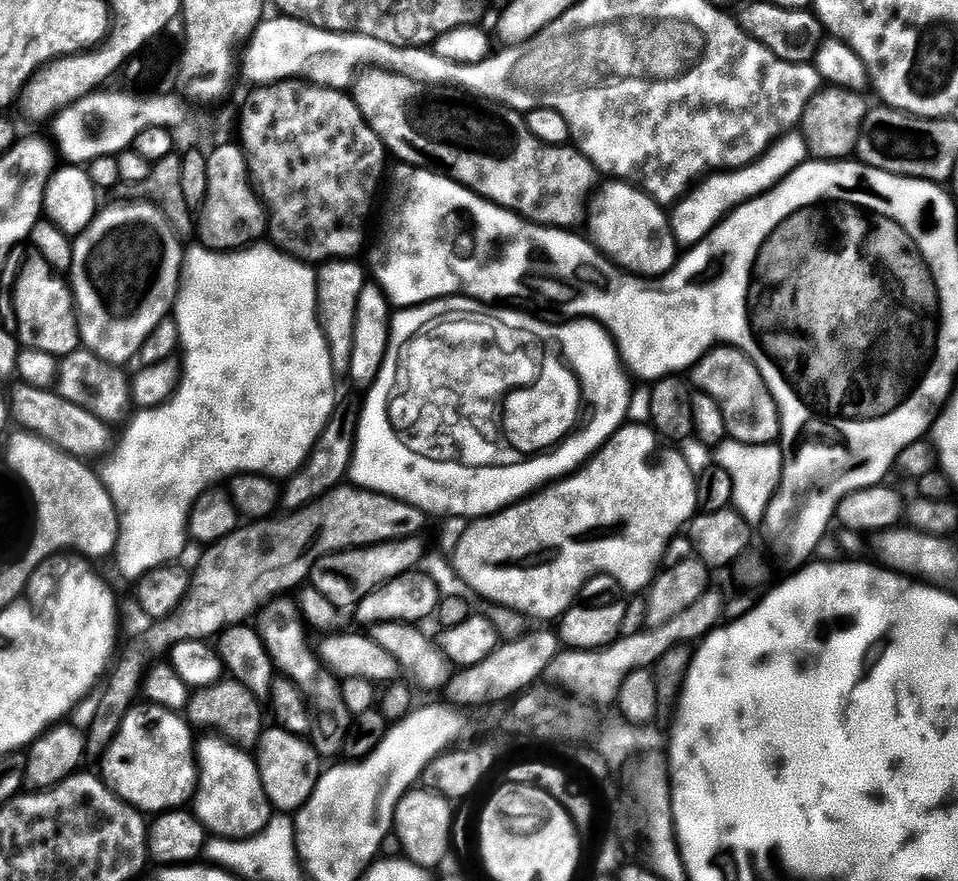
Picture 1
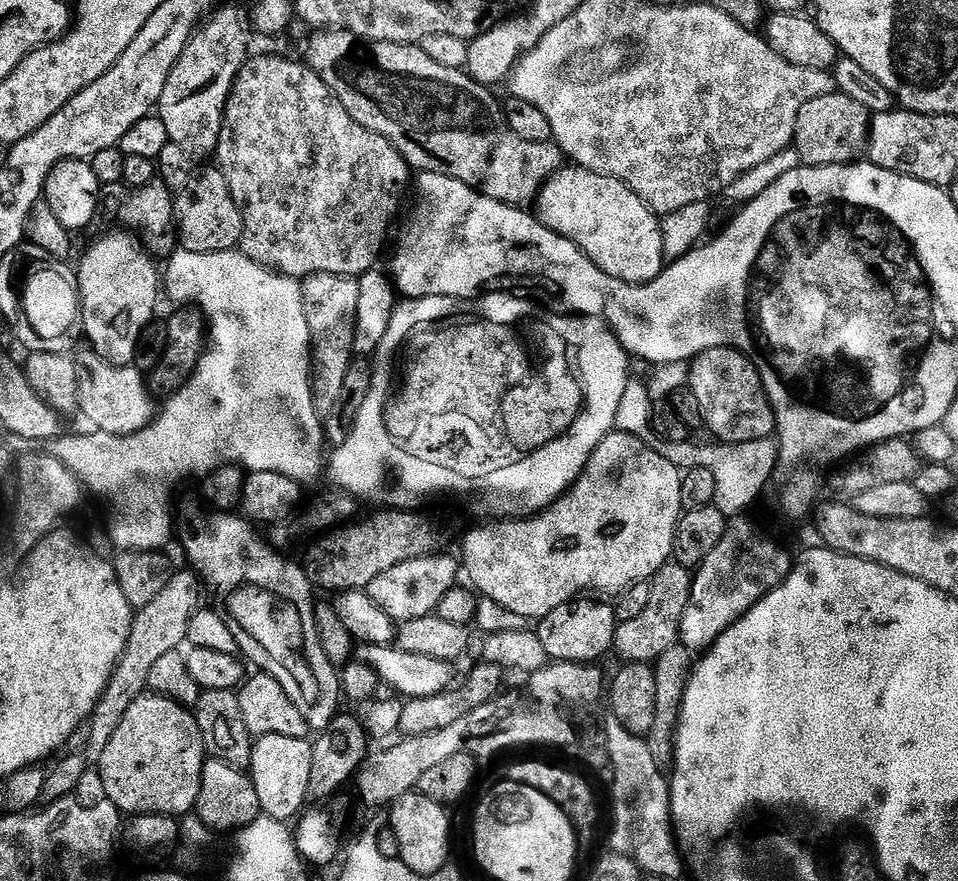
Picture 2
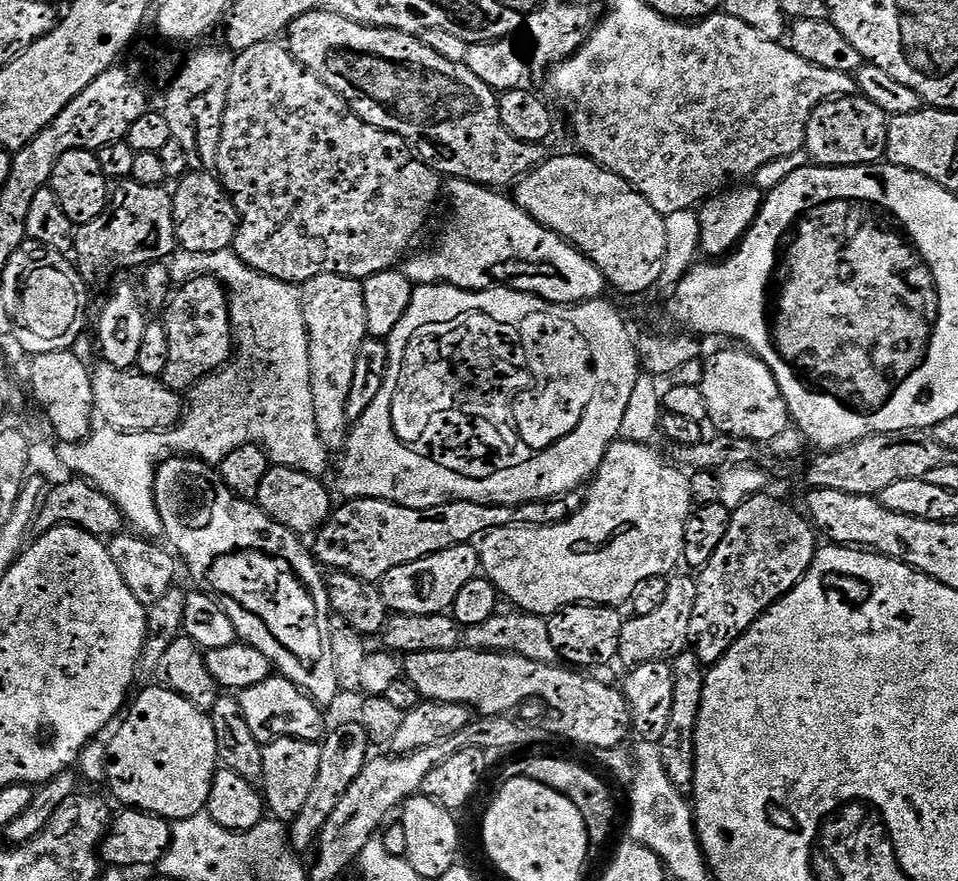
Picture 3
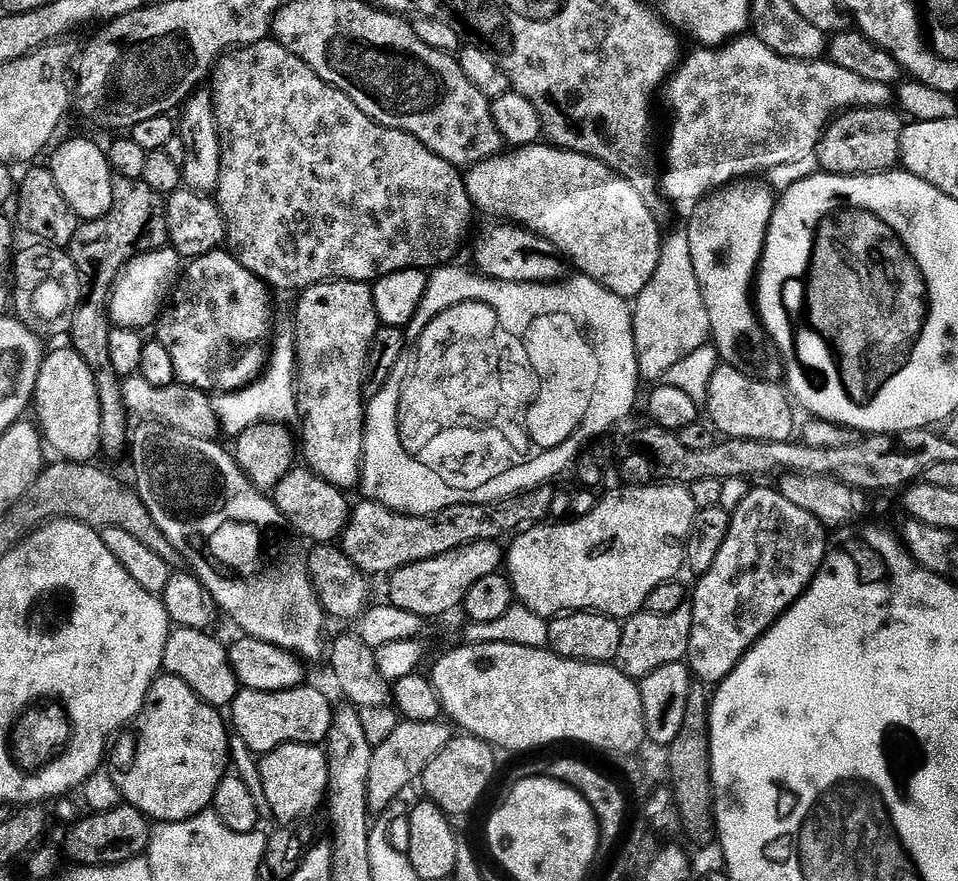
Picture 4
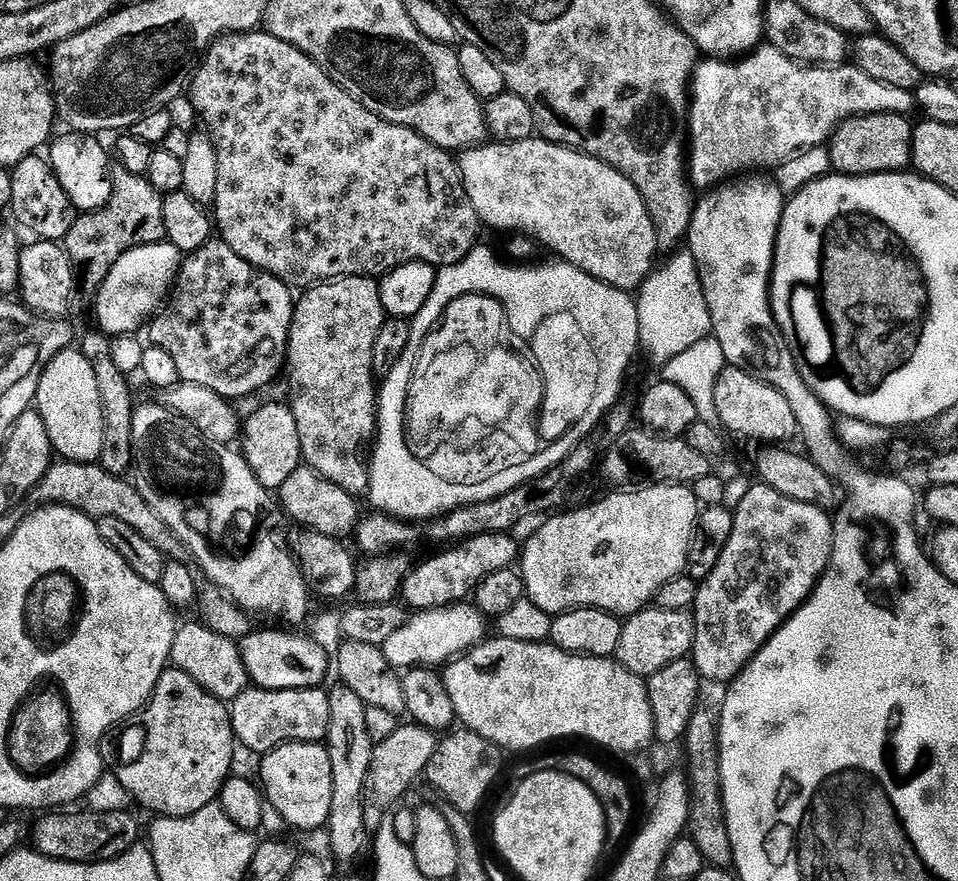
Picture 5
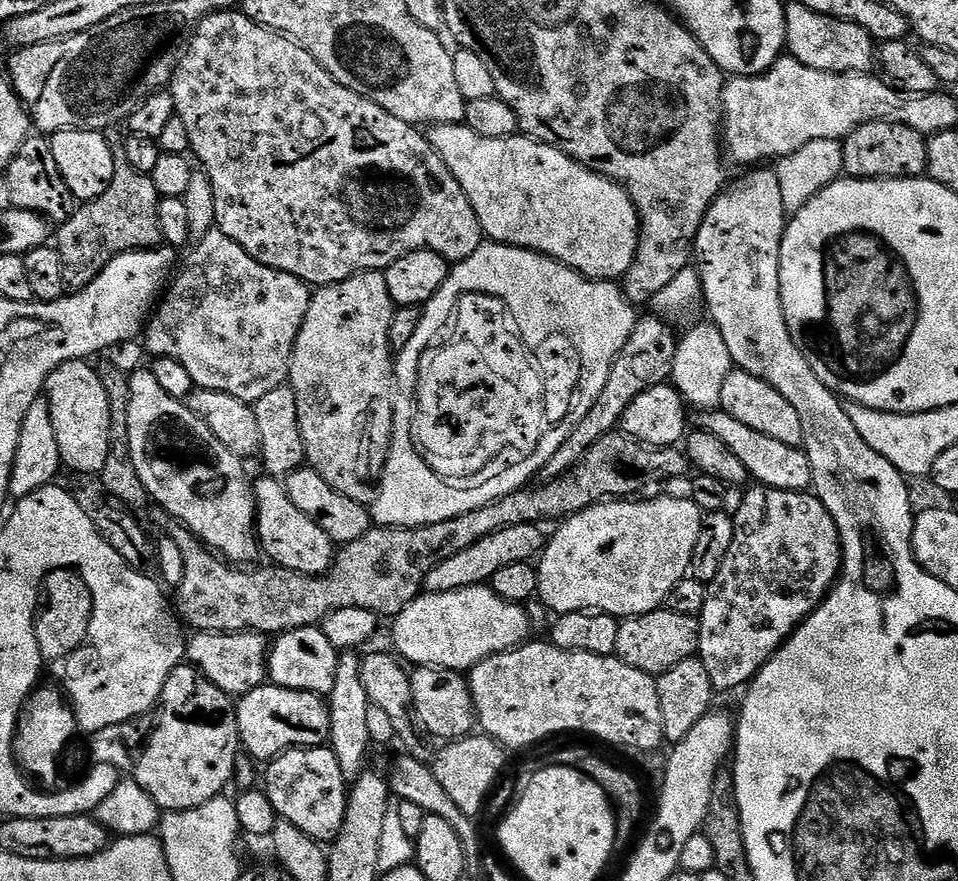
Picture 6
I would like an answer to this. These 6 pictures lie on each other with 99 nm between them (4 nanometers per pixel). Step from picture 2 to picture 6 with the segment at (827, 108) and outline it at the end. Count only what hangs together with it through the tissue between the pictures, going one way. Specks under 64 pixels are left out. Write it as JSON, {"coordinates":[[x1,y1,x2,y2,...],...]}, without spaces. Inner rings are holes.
{"coordinates":[[873,122,861,124,853,132,843,137,844,172,854,180,903,180,905,178,920,178,928,171,928,140,923,132,914,130,905,124,889,124]]}

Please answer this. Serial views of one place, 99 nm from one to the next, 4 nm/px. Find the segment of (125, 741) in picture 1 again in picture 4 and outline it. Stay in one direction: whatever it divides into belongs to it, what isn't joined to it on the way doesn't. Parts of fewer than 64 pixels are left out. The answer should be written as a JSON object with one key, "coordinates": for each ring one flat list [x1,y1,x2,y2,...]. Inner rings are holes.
{"coordinates":[[167,674,157,676,156,681,144,699,140,715,134,721,136,728,136,753,132,756,132,765,119,777,121,797,132,807,156,822,165,824,180,823,194,818,200,812,212,808,218,786,224,781,230,768,228,742,230,728,222,717,221,709,210,706,182,682]]}

